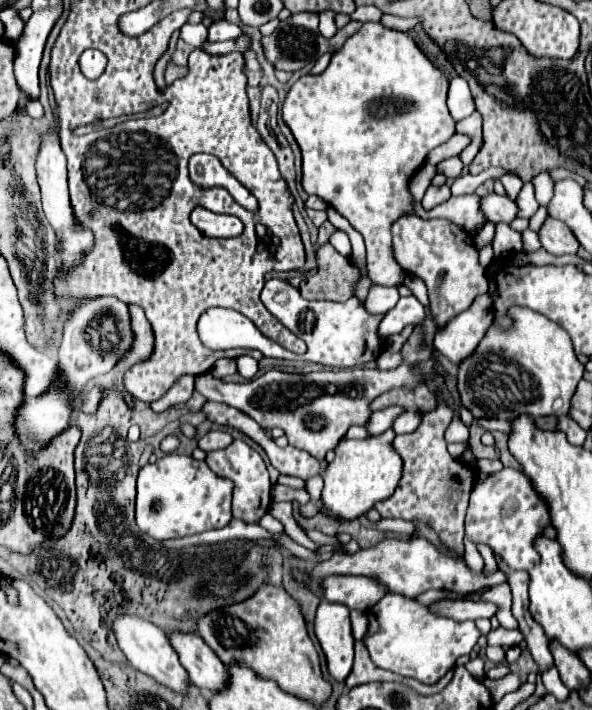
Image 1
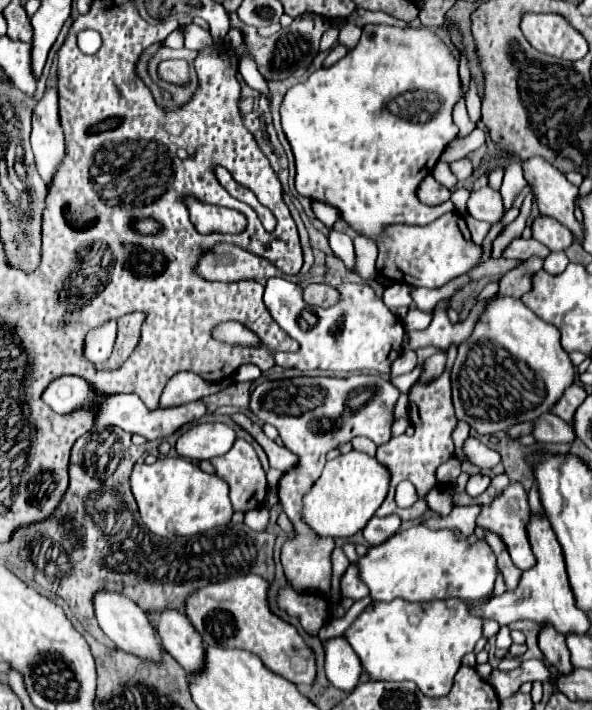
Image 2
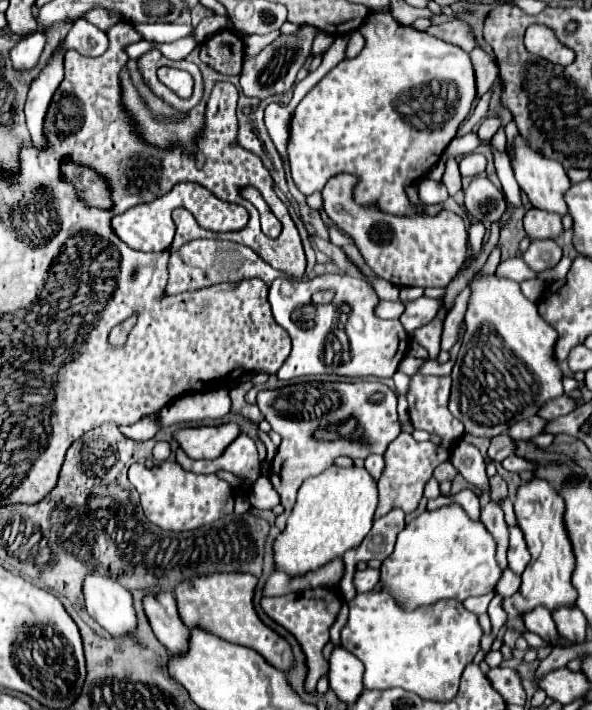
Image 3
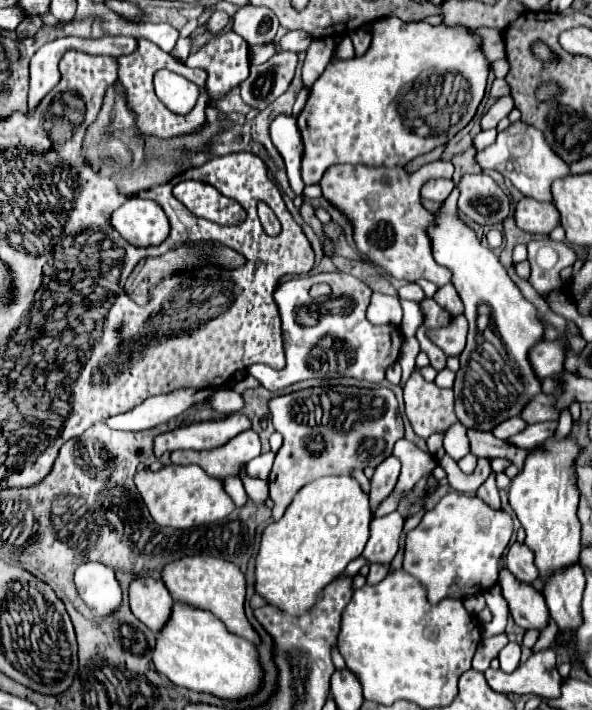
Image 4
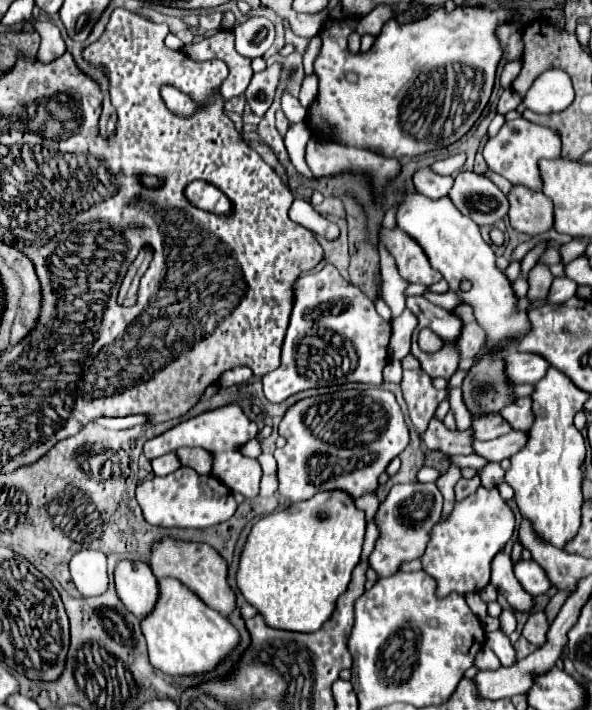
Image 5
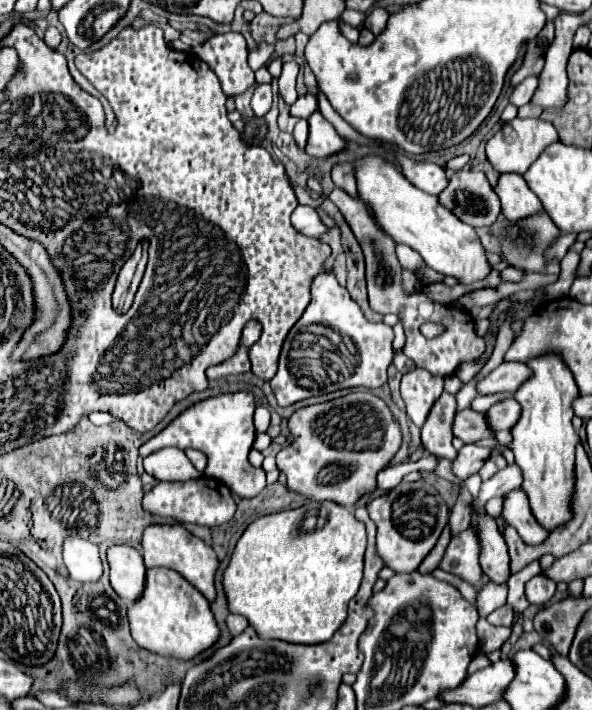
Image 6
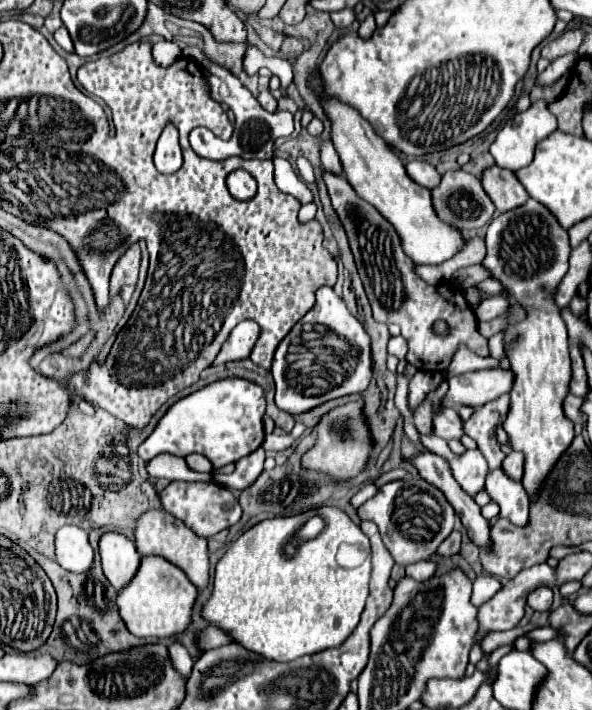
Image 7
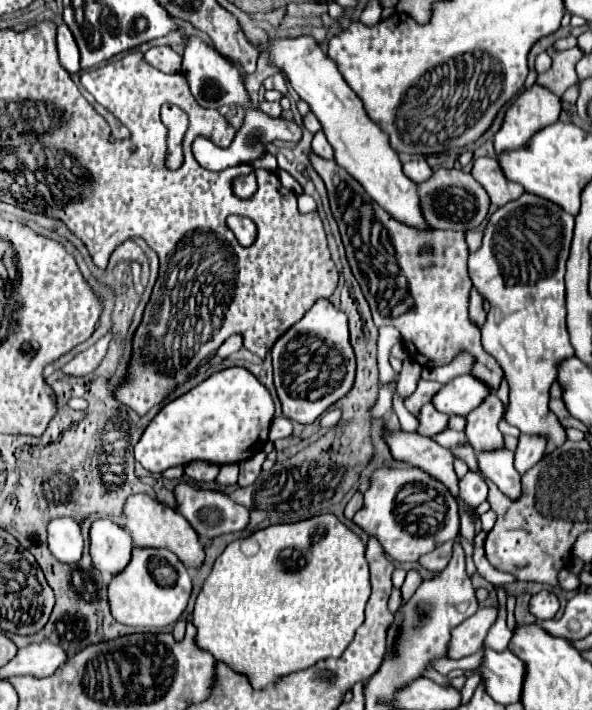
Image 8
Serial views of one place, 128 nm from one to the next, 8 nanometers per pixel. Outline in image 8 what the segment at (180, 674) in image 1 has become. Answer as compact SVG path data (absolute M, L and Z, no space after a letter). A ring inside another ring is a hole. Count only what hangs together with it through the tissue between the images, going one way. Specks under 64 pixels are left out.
M54 518L48 522L48 548L66 564L76 564L82 558L84 538L78 522L72 518Z

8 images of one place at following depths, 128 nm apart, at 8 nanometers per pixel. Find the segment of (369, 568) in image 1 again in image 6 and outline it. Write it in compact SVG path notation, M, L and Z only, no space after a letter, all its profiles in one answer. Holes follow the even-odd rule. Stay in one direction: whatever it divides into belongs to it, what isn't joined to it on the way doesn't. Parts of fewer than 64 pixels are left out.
M510 464L510 466L502 468L502 470L498 470L490 480L486 480L482 484L480 496L474 500L474 506L484 512L486 500L490 500L492 496L502 496L504 492L508 492L508 490L520 486L520 484L522 484L520 468L518 468L518 464ZM468 528L466 532L462 532L460 536L450 540L446 554L440 562L440 568L464 578L470 584L480 582L482 568L478 564L478 552L480 552L478 538L476 538L474 530Z

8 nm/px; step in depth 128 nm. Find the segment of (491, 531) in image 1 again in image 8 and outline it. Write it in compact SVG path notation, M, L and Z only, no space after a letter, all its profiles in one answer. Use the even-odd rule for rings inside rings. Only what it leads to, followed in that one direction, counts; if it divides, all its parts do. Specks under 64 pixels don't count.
M542 590L542 592L534 594L532 600L530 600L530 612L538 620L550 620L550 618L554 618L556 612L558 612L558 608L560 608L560 602L558 602L556 594L550 592L550 590Z

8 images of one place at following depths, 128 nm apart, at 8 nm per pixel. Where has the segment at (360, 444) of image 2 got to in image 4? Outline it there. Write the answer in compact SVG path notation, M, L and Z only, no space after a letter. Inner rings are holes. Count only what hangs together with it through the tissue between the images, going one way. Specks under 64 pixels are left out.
M396 456L386 458L374 472L372 478L372 494L370 494L370 506L372 506L372 516L376 512L376 508L390 496L390 492L396 486L400 474L400 460Z

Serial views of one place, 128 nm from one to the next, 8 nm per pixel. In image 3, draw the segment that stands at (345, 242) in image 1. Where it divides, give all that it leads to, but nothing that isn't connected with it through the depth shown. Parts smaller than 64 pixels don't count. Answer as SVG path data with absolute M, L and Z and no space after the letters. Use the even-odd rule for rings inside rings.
M370 278L370 284L374 286L380 300L394 300L394 302L400 300L398 298L398 294L400 294L398 286L394 286L394 284L390 284L390 282L382 280L382 278Z

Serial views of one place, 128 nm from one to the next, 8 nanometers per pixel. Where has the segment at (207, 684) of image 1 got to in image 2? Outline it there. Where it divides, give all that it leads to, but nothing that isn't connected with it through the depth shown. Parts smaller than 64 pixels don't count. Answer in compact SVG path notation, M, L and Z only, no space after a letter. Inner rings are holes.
M168 608L160 614L158 638L162 640L166 652L188 674L202 668L204 642L198 636L198 632L194 632L194 626L190 624L190 620L186 620L186 614L182 610Z

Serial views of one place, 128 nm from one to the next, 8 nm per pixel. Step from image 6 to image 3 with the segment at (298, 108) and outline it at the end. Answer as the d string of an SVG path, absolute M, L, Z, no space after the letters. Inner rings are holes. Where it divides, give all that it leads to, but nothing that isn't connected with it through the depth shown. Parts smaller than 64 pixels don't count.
M318 32L316 38L314 38L314 44L312 44L312 56L324 56L328 52L328 48L332 46L334 38L332 36L326 36L324 32Z

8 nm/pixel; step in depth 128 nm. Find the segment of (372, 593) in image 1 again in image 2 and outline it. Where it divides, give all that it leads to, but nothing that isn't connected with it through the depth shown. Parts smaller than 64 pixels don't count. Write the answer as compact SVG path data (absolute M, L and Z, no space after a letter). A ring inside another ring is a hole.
M350 564L350 568L346 570L346 574L342 576L340 588L342 588L342 596L344 598L352 598L352 600L360 600L360 598L364 598L364 596L370 594L368 588L366 588L366 584L360 578L360 572L358 572L356 564Z

